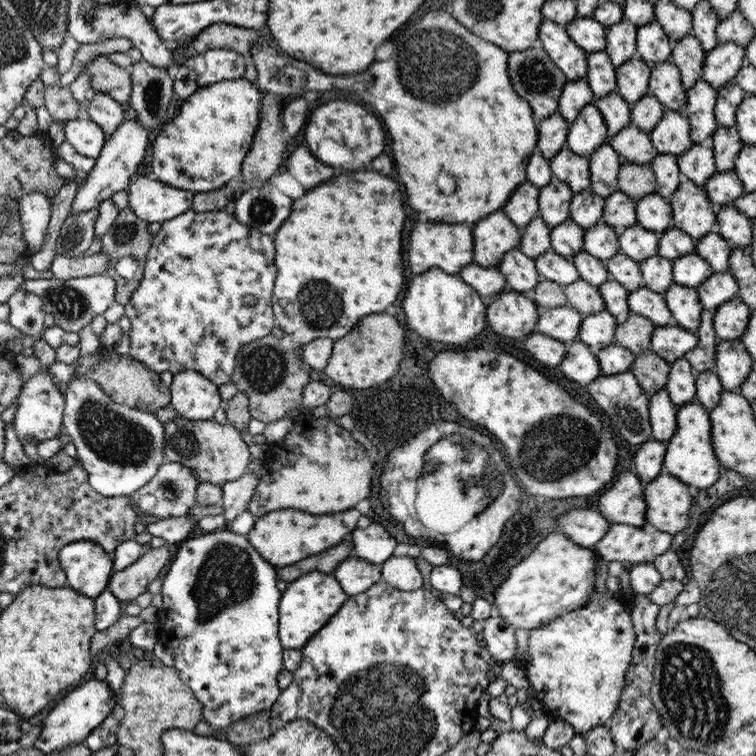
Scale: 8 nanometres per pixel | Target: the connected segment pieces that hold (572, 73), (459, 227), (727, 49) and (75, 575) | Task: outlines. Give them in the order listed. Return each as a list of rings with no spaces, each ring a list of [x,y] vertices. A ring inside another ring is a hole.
[[[543,17],[538,28],[538,43],[567,81],[585,78],[587,53],[567,36],[564,25]]]
[[[423,222],[409,232],[407,264],[413,274],[422,274],[431,268],[437,268],[449,275],[458,275],[465,264],[471,263],[473,263],[473,239],[470,226],[461,223]]]
[[[719,41],[703,58],[702,79],[712,89],[727,86],[741,68],[743,58],[744,47],[737,46],[734,42]]]
[[[90,541],[65,544],[58,550],[58,562],[65,575],[65,586],[90,599],[106,590],[113,572],[111,557]]]

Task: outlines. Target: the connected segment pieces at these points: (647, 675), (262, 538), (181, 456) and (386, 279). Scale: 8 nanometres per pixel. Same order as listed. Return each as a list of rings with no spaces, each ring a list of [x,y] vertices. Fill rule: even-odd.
[[[637,594],[634,597],[633,607],[630,607],[630,620],[634,631],[634,646],[631,654],[629,667],[624,674],[624,686],[618,701],[617,709],[611,716],[609,724],[609,734],[613,739],[616,749],[636,750],[643,743],[654,739],[657,731],[661,727],[661,718],[657,714],[650,700],[649,692],[652,686],[652,674],[654,666],[654,655],[658,643],[661,640],[661,634],[655,630],[655,619],[659,612],[658,606],[653,604],[648,596]]]
[[[285,508],[285,510],[267,512],[265,516],[258,516],[245,537],[265,562],[274,567],[285,567],[297,562],[297,558],[303,560],[311,554],[323,552],[323,550],[339,544],[343,540],[343,536],[355,528],[357,518],[359,518],[357,510],[337,512],[331,516],[311,516],[305,512]]]
[[[175,417],[174,420],[165,422],[163,425],[163,456],[168,462],[181,463],[191,471],[197,482],[209,482],[215,486],[221,486],[227,481],[237,480],[247,469],[248,460],[251,459],[247,446],[241,440],[239,431],[233,426],[219,424],[212,419],[203,421],[186,420]]]
[[[375,172],[341,174],[293,199],[289,216],[272,237],[276,278],[271,290],[271,310],[276,326],[301,346],[315,339],[341,338],[359,318],[379,314],[391,306],[401,290],[399,286],[403,286],[403,222],[405,214],[399,186]]]

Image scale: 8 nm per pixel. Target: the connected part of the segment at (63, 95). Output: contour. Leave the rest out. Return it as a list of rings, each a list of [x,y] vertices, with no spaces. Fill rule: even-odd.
[[[49,85],[43,94],[43,106],[52,120],[66,122],[80,117],[82,104],[73,99],[68,87]]]

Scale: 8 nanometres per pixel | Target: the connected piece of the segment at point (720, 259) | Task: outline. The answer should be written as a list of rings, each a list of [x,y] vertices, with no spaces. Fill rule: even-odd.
[[[707,232],[703,238],[697,238],[695,253],[707,262],[713,273],[728,270],[727,260],[729,260],[731,248],[727,246],[727,242],[721,235]]]

